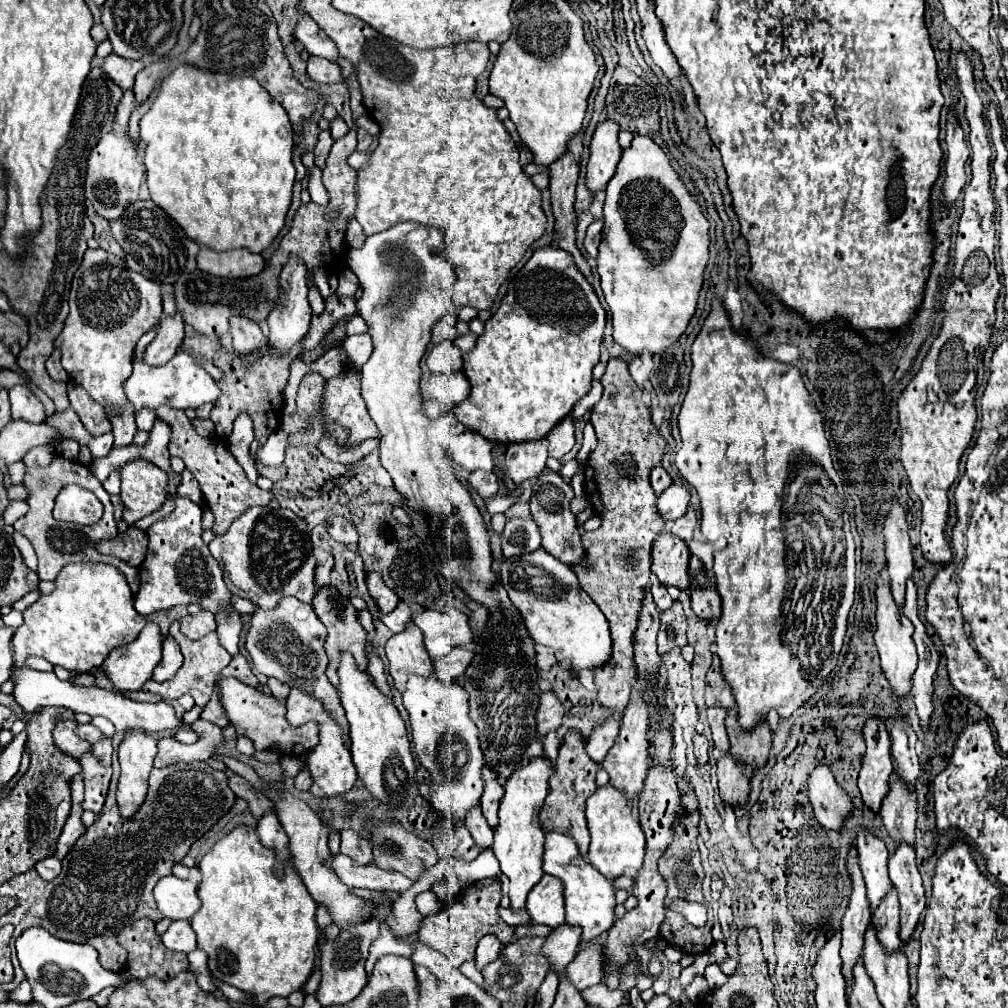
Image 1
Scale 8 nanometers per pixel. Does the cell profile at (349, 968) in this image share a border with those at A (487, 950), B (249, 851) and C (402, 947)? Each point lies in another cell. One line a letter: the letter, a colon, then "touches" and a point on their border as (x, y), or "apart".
A: apart
B: touches (318, 954)
C: touches (369, 948)

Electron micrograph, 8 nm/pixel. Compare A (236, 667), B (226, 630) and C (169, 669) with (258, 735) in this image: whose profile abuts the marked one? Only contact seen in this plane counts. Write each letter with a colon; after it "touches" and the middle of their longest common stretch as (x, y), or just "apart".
A: touches (239, 680)
B: apart
C: apart

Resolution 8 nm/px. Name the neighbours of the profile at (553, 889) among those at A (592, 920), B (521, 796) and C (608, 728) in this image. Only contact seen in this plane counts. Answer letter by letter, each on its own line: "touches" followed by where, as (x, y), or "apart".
A: touches (563, 892)
B: touches (530, 890)
C: apart

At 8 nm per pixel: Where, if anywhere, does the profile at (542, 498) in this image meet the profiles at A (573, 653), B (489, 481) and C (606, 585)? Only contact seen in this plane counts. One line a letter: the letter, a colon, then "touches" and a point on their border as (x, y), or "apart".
A: touches (555, 557)
B: apart
C: touches (583, 553)

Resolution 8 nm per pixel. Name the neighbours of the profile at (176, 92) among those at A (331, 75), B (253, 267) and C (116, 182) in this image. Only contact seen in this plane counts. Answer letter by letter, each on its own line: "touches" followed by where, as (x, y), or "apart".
A: apart
B: touches (230, 248)
C: touches (144, 165)

